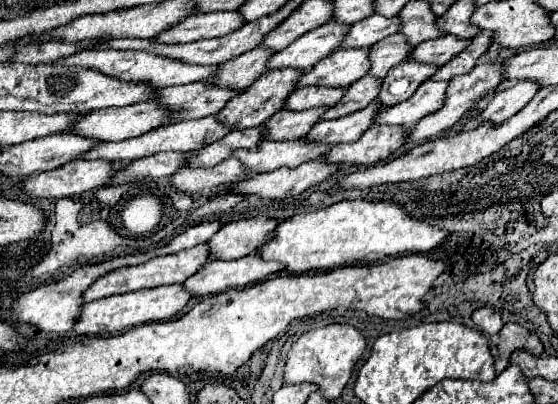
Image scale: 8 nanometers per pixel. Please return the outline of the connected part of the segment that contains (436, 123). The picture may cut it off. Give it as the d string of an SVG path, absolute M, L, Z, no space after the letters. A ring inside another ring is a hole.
M480 61L480 63L476 65L476 69L472 69L472 73L466 73L464 77L454 77L454 79L450 81L448 97L446 97L444 107L442 107L440 111L432 113L432 115L420 119L420 121L416 123L416 127L408 131L408 141L414 141L414 143L416 143L416 141L424 141L424 139L428 139L428 137L434 137L434 135L438 135L438 133L450 129L450 127L452 127L454 123L458 123L464 115L468 115L468 113L478 105L478 101L480 101L484 95L488 95L490 91L494 91L498 85L502 85L502 83L506 81L506 79L504 79L504 69L502 69L502 65L504 65L504 61L496 61L496 63Z

